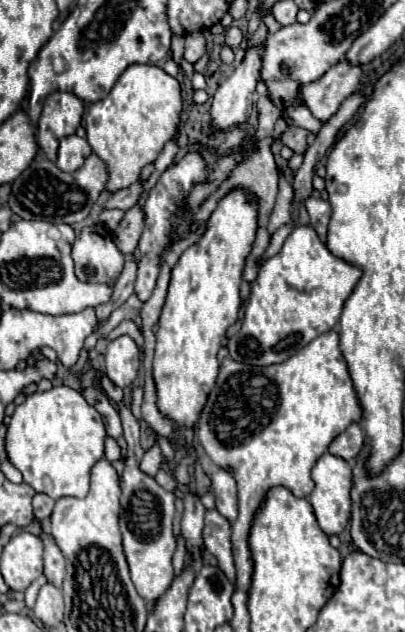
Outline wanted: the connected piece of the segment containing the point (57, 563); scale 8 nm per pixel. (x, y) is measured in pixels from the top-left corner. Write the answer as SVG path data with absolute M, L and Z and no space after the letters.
M41 532L41 540L45 544L45 556L43 556L43 562L45 562L45 576L51 584L55 586L61 586L63 584L63 578L65 578L65 558L59 550L59 546L55 546L53 538L45 532Z

